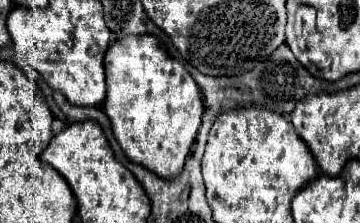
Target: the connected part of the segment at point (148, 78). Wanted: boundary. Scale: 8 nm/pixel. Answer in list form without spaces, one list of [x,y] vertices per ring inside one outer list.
[[[127,35],[125,39],[113,41],[109,45],[109,51],[105,53],[105,73],[107,73],[107,95],[103,111],[111,119],[115,139],[125,151],[125,155],[133,163],[147,167],[159,177],[169,179],[179,175],[191,151],[203,115],[201,91],[193,81],[193,77],[187,73],[181,61],[177,61],[163,49],[161,41],[153,35]]]

